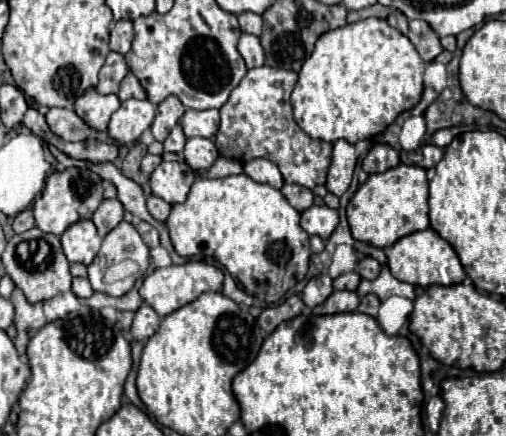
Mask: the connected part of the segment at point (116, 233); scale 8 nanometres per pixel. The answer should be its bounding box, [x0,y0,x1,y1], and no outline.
[88,222,150,296]

